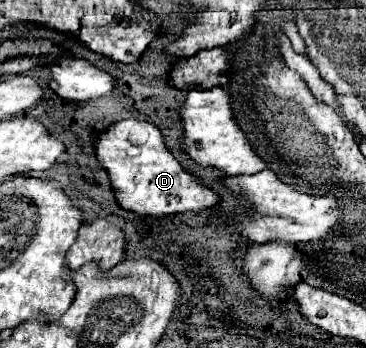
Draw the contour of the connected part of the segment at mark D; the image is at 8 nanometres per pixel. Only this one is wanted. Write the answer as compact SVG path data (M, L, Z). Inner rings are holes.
M121 120L107 126L93 142L95 158L109 174L115 202L139 216L165 216L173 212L205 210L215 206L217 196L201 184L199 178L187 174L175 156L163 146L163 136L157 126L141 120Z

